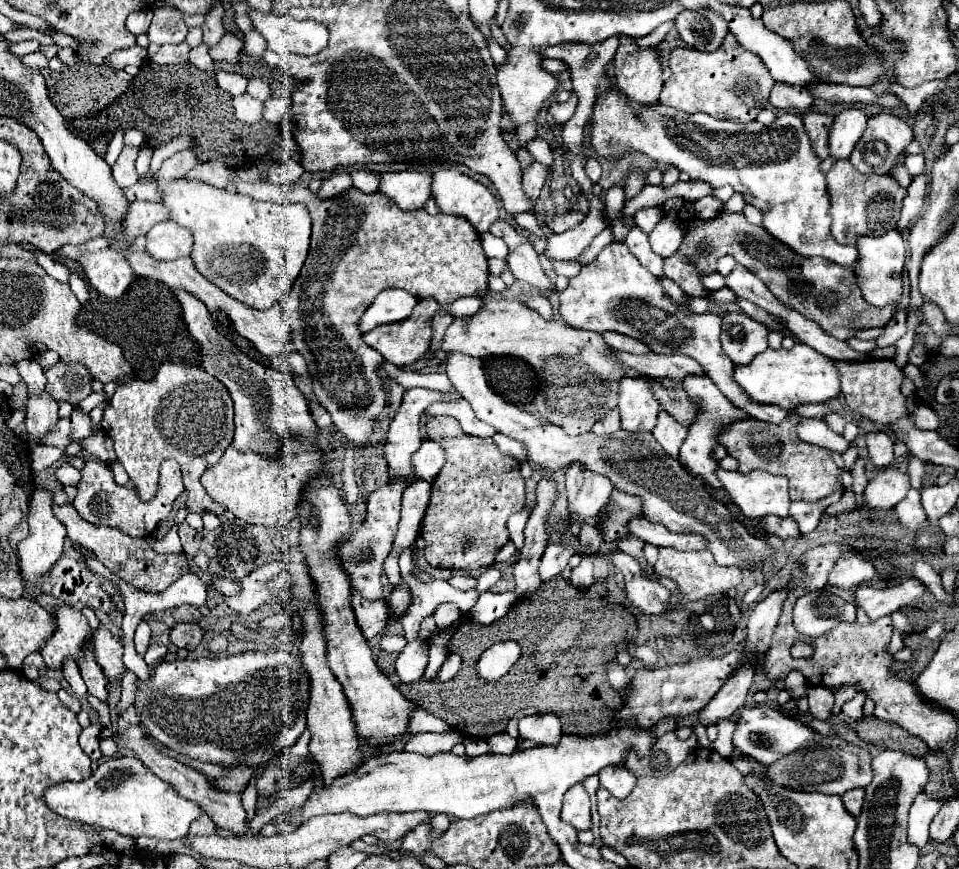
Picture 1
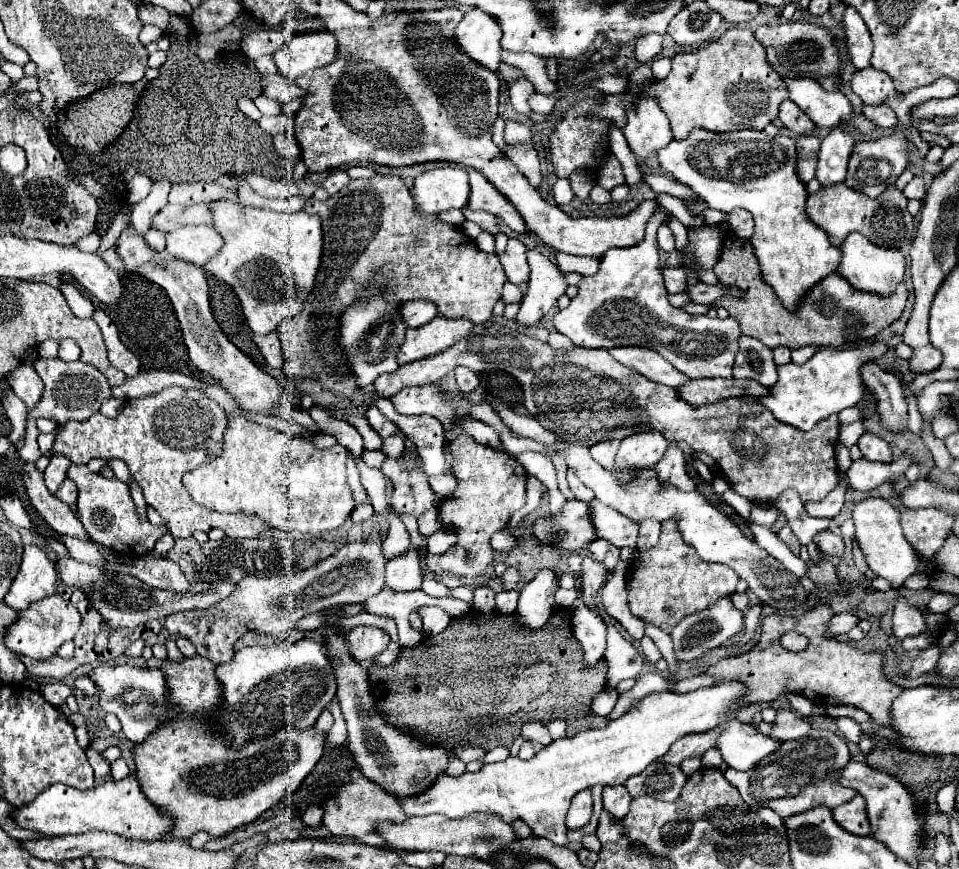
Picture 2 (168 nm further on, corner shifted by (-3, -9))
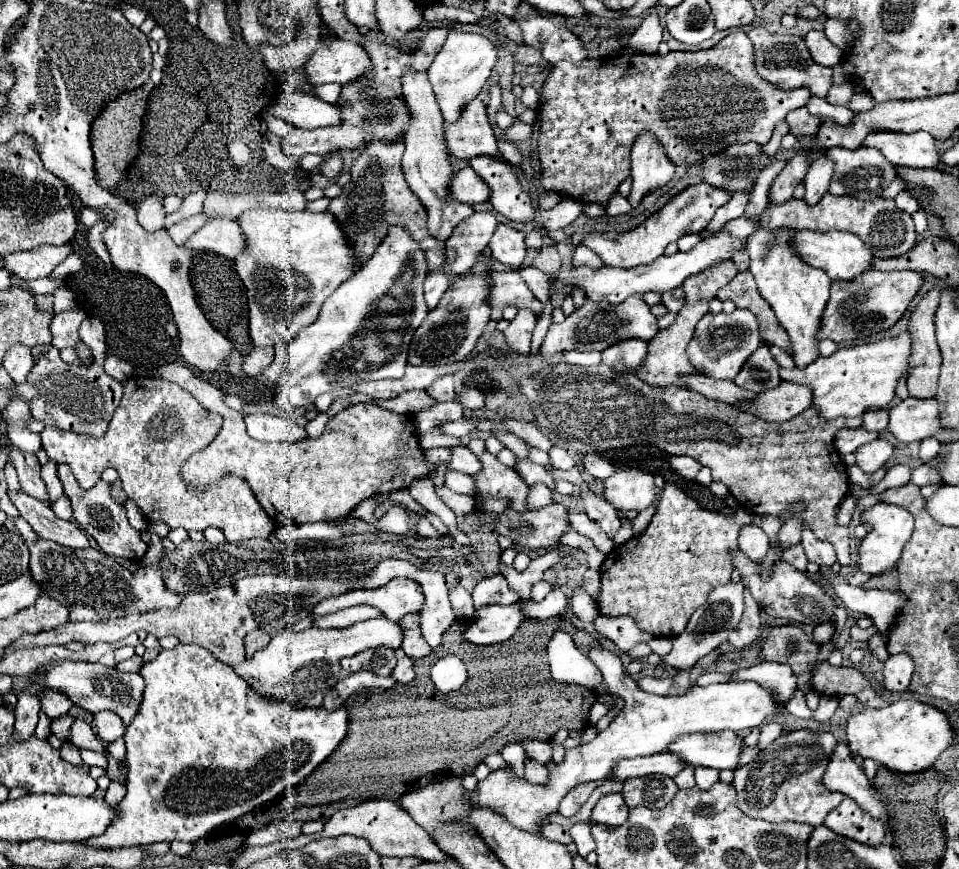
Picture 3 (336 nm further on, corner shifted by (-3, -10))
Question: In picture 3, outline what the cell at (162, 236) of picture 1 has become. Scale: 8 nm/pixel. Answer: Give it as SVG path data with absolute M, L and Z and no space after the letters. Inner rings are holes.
M213 219L205 223L201 229L197 229L189 237L185 247L189 251L211 251L227 259L235 259L239 253L243 253L245 239L235 221Z

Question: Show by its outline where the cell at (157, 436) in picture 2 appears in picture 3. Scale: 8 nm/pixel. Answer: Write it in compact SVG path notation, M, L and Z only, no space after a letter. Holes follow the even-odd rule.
M131 377L123 383L123 387L125 387L125 393L123 393L121 405L113 413L109 429L105 431L103 437L85 437L81 433L69 433L69 431L47 427L41 433L41 437L43 437L43 449L47 451L49 459L53 459L55 463L67 463L73 469L83 489L91 489L99 481L99 475L105 467L115 467L123 481L123 491L137 501L147 521L151 523L163 523L169 529L183 527L187 531L203 531L207 527L217 527L225 533L227 541L247 541L253 537L267 539L273 533L275 525L271 517L263 511L259 501L255 501L255 495L247 485L239 485L239 503L201 503L201 497L187 491L185 483L181 483L179 479L179 469L183 461L187 461L193 453L207 447L213 441L213 437L219 433L221 417L203 409L203 405L189 391L163 379Z

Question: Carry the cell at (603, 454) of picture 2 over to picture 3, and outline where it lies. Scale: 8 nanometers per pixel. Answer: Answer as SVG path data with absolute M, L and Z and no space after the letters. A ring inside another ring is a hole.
M599 453L585 455L583 465L585 465L585 469L587 469L595 479L607 479L609 475L615 473L615 465L613 465L607 457L603 457L603 455L599 455Z

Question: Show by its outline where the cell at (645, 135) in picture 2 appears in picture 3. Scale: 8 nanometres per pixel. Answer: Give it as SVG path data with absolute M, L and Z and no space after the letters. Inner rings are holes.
M649 131L641 133L631 149L633 187L627 201L637 207L641 197L651 189L663 187L675 175L675 165L669 161L665 147Z

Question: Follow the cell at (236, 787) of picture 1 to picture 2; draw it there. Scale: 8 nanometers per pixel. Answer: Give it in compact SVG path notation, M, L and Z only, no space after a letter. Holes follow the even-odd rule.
M197 654L191 658L183 658L181 662L173 662L167 658L159 670L165 674L167 700L173 706L175 714L155 732L151 732L141 744L133 746L135 778L145 798L163 814L173 816L173 826L163 838L189 838L197 832L207 832L209 838L219 838L243 824L257 820L265 810L273 808L281 798L285 798L305 780L305 776L315 768L325 750L327 734L315 728L281 728L273 736L253 738L247 740L243 748L235 748L229 736L225 736L217 728L217 724L213 724L223 702L223 688L215 676L215 668L217 664Z

